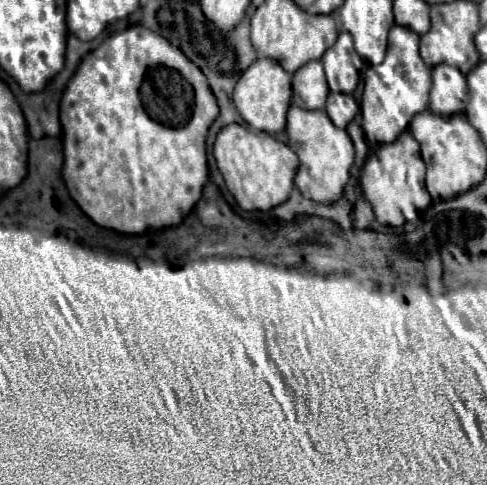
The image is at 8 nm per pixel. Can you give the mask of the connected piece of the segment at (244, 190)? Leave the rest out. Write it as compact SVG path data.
M240 124L224 126L214 142L214 158L226 180L230 194L242 210L270 210L284 204L294 186L298 156L270 134L256 134Z

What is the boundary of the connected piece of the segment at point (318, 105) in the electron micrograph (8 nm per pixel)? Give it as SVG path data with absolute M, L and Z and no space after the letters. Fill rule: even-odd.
M320 60L304 64L292 76L292 103L307 110L324 109L328 96L328 84Z

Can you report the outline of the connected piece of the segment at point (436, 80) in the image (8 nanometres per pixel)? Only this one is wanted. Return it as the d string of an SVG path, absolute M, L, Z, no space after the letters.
M438 64L432 68L430 110L438 116L452 116L464 112L468 102L466 76L450 64Z

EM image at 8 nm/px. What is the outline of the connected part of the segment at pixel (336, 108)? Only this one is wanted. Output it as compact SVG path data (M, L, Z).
M332 92L328 96L326 102L326 112L330 116L330 120L338 126L338 128L346 128L350 124L350 120L356 116L360 107L356 100L350 94L342 94L342 92Z

